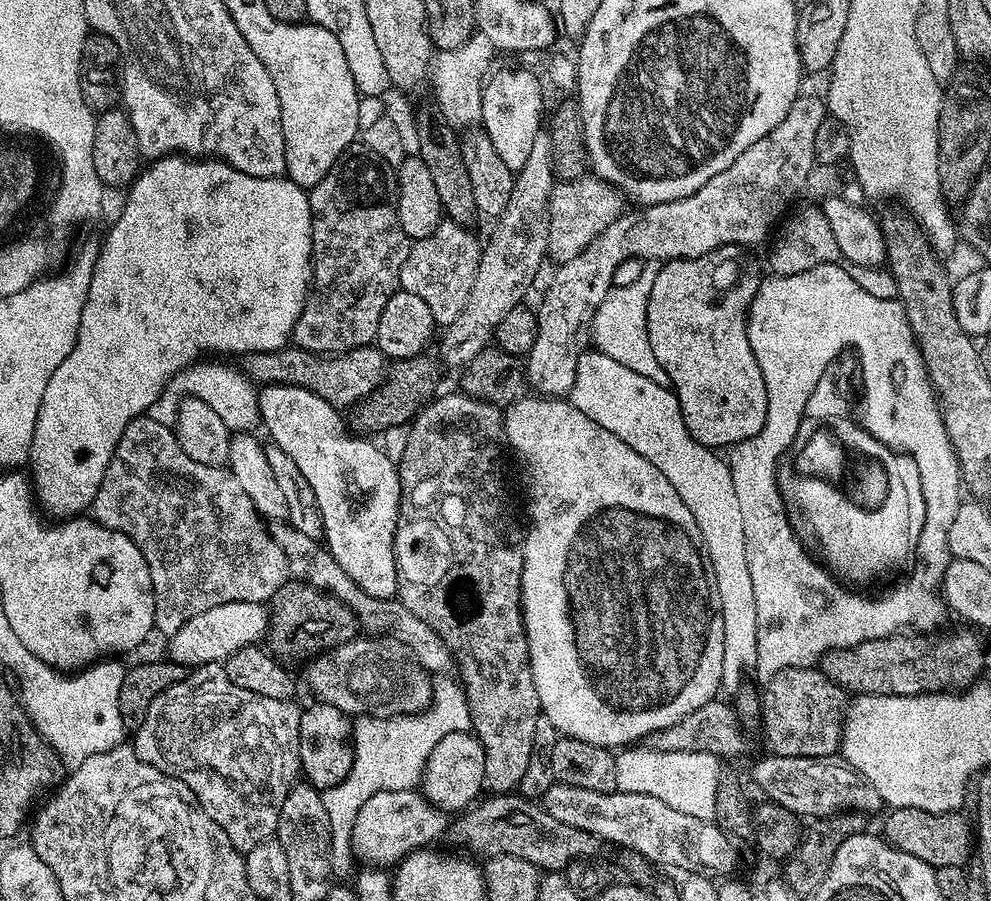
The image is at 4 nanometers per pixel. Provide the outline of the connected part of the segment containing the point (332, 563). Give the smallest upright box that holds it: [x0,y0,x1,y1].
[270,523,454,674]

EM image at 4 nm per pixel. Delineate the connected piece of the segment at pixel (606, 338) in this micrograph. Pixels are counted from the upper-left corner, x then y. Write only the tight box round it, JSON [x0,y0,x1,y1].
[592,258,671,388]

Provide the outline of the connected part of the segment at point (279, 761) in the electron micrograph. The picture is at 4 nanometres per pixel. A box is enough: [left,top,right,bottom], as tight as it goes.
[134,663,301,854]

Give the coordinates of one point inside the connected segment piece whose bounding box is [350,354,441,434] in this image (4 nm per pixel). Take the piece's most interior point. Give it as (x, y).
(411, 385)

